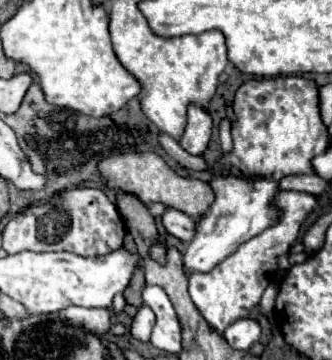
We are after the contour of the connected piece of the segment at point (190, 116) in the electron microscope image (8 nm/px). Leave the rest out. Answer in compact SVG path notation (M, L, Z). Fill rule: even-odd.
M189 104L187 110L187 126L185 132L179 140L179 144L189 152L189 154L203 154L203 150L209 144L211 138L211 116L205 108L197 104Z

